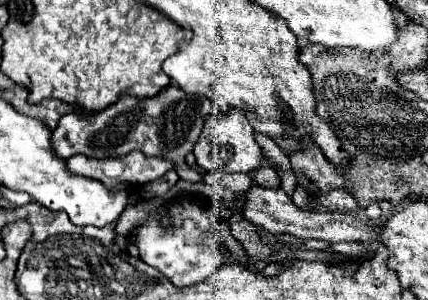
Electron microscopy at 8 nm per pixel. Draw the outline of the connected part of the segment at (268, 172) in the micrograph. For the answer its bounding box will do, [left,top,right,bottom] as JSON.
[253,159,281,187]

